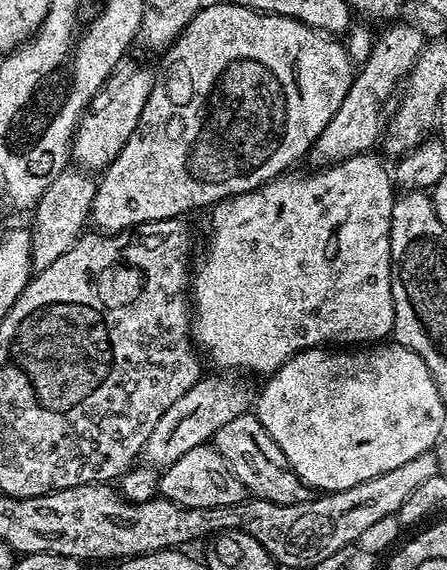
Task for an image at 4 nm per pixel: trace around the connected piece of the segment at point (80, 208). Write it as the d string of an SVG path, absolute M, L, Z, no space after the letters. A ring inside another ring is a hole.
M65 169L42 191L42 199L31 210L32 225L32 267L39 271L50 267L58 255L70 251L89 224L92 200L96 194L97 178L91 172L80 169ZM84 224L86 226L84 226Z

